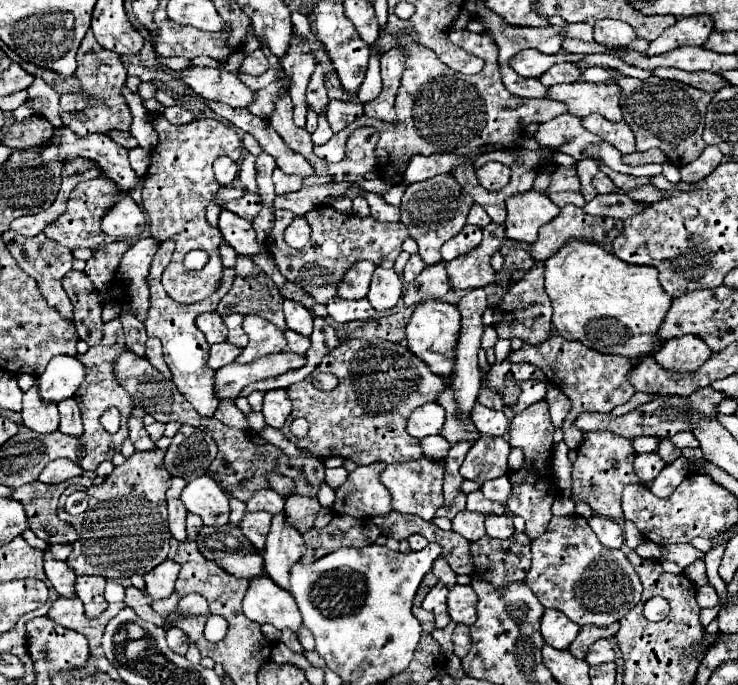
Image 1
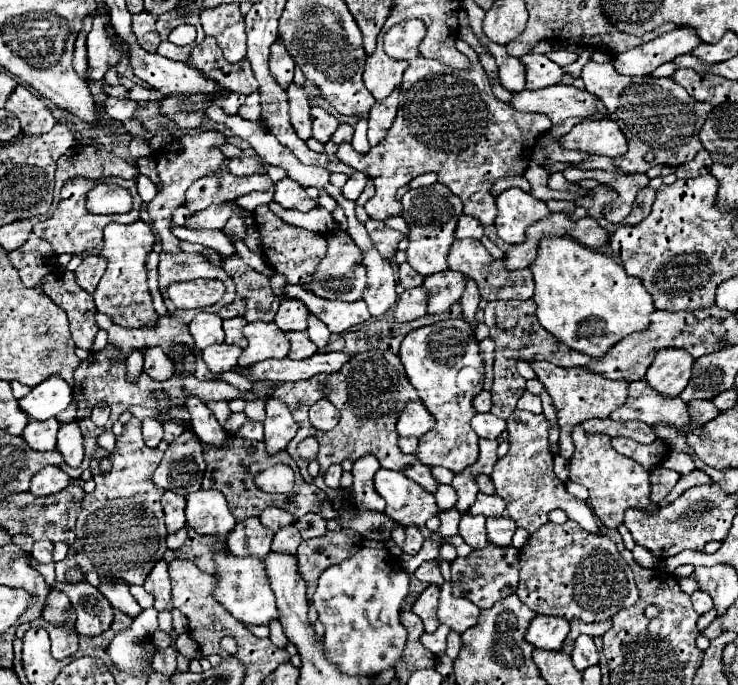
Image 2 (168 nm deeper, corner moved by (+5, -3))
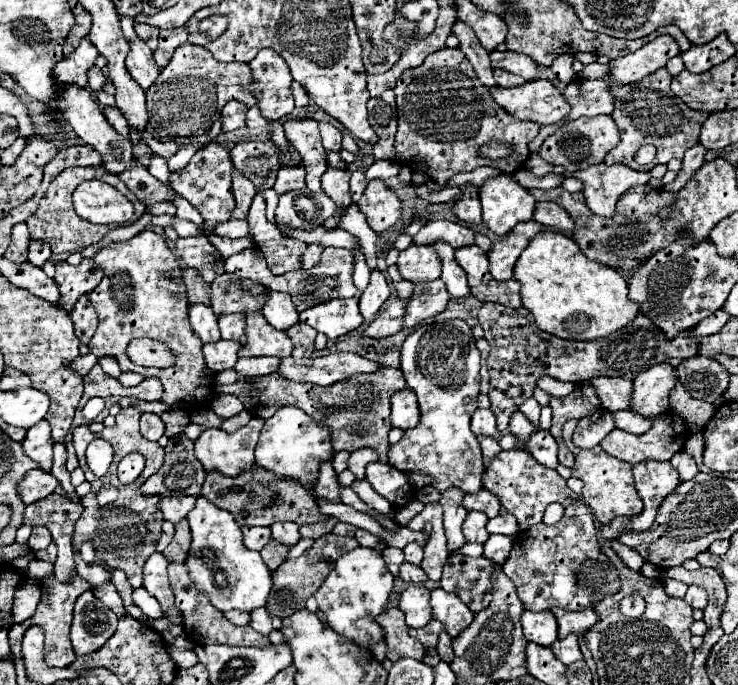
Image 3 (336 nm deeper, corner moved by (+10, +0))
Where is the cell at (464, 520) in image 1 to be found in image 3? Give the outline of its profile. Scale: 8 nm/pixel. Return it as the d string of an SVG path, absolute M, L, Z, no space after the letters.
M469 512L465 522L463 522L463 534L467 538L467 542L485 542L489 538L489 532L487 532L487 516L485 512Z

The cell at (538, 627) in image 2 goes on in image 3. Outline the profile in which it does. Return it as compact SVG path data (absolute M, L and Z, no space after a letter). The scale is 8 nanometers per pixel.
M523 612L523 636L539 646L551 646L557 640L557 620L551 612Z

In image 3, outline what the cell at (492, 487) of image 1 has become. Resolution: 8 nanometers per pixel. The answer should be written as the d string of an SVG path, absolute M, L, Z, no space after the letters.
M449 320L443 328L435 324L421 324L403 344L401 348L401 370L409 388L415 390L421 408L421 420L413 430L407 430L397 444L389 448L389 464L401 472L421 472L433 478L431 486L437 492L445 492L447 488L459 488L465 494L477 494L483 474L481 448L475 434L469 428L471 414L477 410L479 396L479 350L475 348L475 338L471 328L463 320Z

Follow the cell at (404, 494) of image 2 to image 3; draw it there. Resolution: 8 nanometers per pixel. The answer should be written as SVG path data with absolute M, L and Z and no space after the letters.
M381 462L369 464L365 478L369 480L369 484L377 494L387 498L395 506L403 506L413 500L407 476L403 472L397 472L397 468L393 468L391 464L381 464Z

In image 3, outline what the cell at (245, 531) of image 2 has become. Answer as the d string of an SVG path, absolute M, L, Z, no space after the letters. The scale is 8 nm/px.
M245 526L243 528L243 542L249 550L261 550L269 540L271 540L269 528L259 528L259 526Z

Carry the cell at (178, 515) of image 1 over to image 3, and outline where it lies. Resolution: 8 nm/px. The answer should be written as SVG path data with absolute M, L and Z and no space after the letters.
M173 496L173 498L161 498L161 512L165 520L177 524L181 522L195 506L195 496Z

